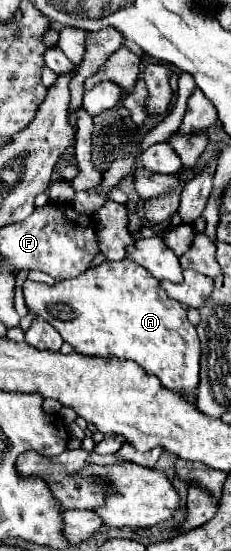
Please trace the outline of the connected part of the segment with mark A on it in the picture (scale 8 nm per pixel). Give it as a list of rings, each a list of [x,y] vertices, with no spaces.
[[[134,260],[102,262],[78,278],[52,286],[26,280],[24,300],[28,310],[50,322],[76,352],[134,360],[146,372],[154,372],[166,388],[196,396],[200,374],[196,326],[186,318],[186,310],[162,290],[160,282]]]

